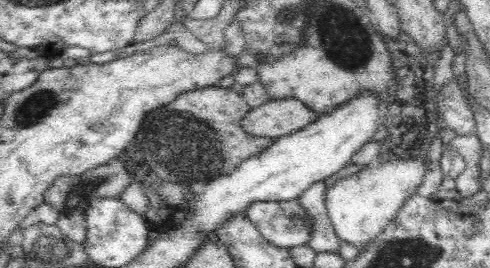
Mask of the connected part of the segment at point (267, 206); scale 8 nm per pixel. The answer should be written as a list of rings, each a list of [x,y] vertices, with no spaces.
[[[298,199],[256,202],[248,207],[245,214],[262,237],[276,247],[306,245],[310,239],[312,222]]]

